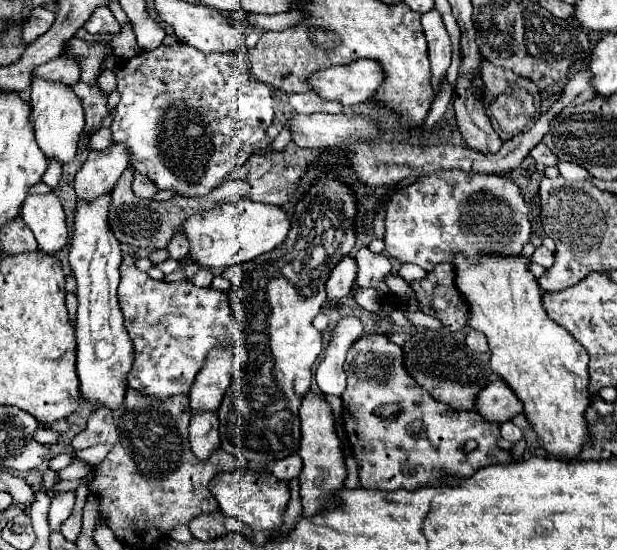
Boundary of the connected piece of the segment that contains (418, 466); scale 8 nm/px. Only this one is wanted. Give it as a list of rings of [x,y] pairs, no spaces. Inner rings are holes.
[[[372,334],[372,336],[362,336],[350,350],[344,362],[344,372],[348,374],[348,386],[342,392],[342,420],[344,420],[344,430],[346,436],[352,444],[352,456],[356,458],[360,466],[360,484],[364,488],[372,490],[418,490],[420,486],[438,486],[442,480],[450,476],[458,478],[470,478],[478,468],[490,466],[490,464],[506,464],[514,462],[512,454],[508,450],[496,448],[500,440],[500,430],[498,426],[490,424],[490,420],[482,420],[474,410],[464,410],[458,412],[454,408],[446,408],[446,404],[434,400],[426,392],[426,388],[418,388],[414,380],[410,380],[408,370],[404,368],[404,352],[402,346],[394,344],[388,336],[384,334]],[[384,404],[398,404],[400,410],[398,414],[390,418],[376,416],[374,410]],[[466,440],[476,440],[478,448],[472,452],[464,452],[464,442]]]

